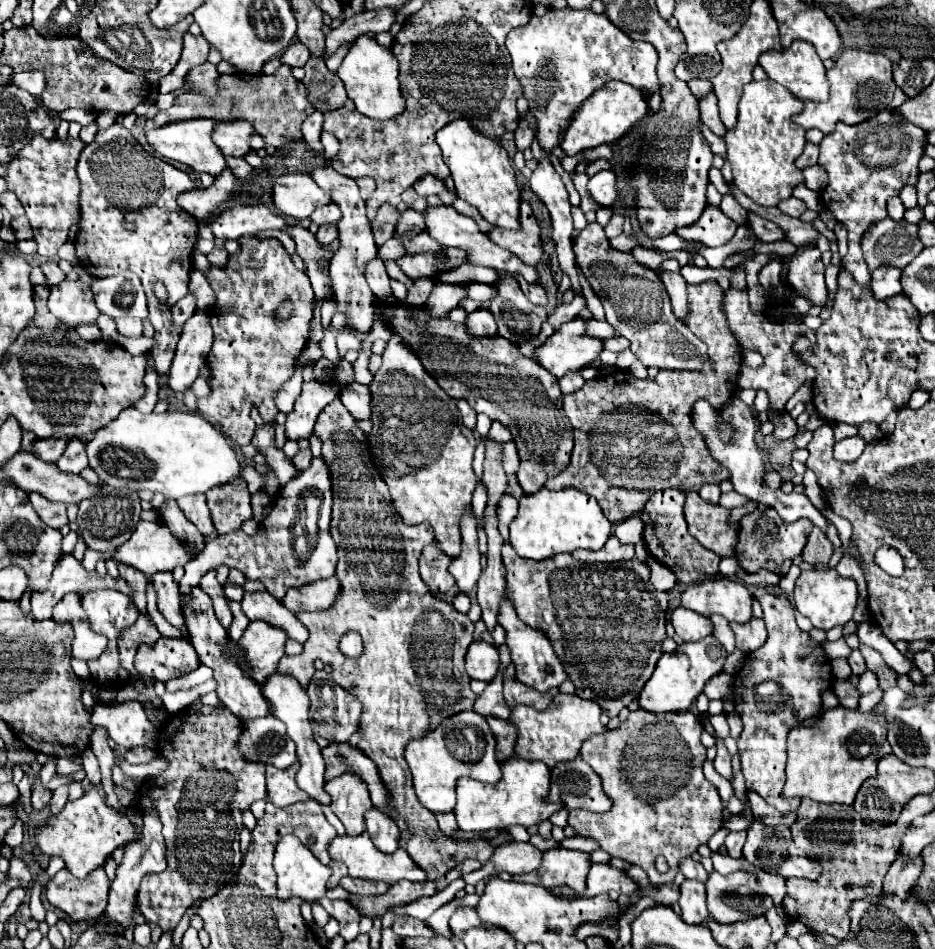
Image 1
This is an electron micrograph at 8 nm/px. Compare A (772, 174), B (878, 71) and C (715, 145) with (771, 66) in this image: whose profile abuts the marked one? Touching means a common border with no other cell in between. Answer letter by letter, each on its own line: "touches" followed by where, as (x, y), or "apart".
A: touches (785, 88)
B: touches (828, 91)
C: apart

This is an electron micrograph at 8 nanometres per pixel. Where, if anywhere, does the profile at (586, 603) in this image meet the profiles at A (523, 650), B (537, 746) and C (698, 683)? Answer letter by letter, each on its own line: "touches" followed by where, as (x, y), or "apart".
A: touches (541, 630)
B: touches (591, 700)
C: touches (649, 677)

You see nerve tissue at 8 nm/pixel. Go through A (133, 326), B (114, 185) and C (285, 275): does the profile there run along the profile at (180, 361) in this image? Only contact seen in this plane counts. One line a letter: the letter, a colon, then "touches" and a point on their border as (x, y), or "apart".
A: apart
B: touches (177, 339)
C: touches (212, 337)

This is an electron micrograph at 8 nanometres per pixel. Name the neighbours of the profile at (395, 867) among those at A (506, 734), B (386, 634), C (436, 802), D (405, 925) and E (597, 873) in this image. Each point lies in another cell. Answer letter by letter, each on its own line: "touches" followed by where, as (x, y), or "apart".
A: apart
B: touches (415, 862)
C: apart
D: apart
E: apart

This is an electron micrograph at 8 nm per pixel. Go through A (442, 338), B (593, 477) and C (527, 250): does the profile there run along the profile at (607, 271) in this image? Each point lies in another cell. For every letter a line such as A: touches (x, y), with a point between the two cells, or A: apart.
A: apart
B: touches (703, 342)
C: apart

